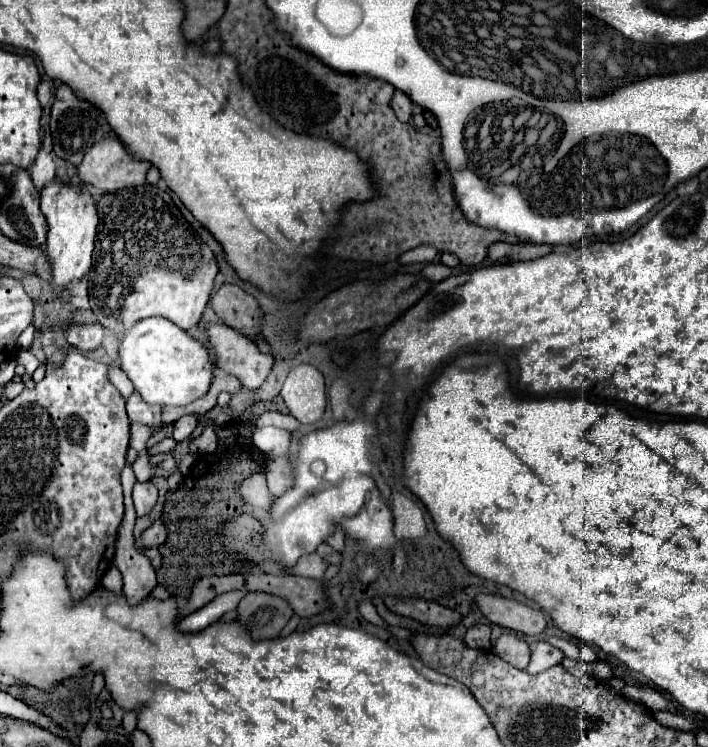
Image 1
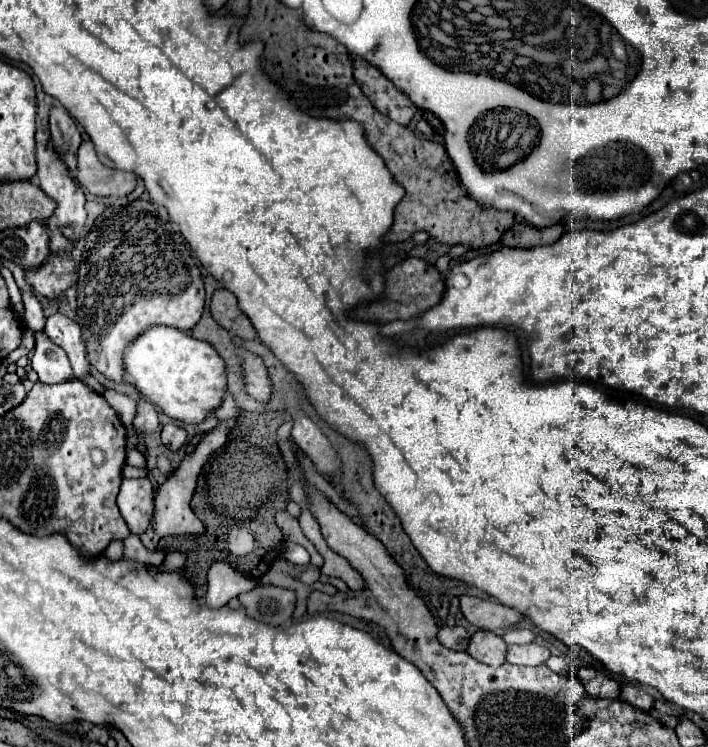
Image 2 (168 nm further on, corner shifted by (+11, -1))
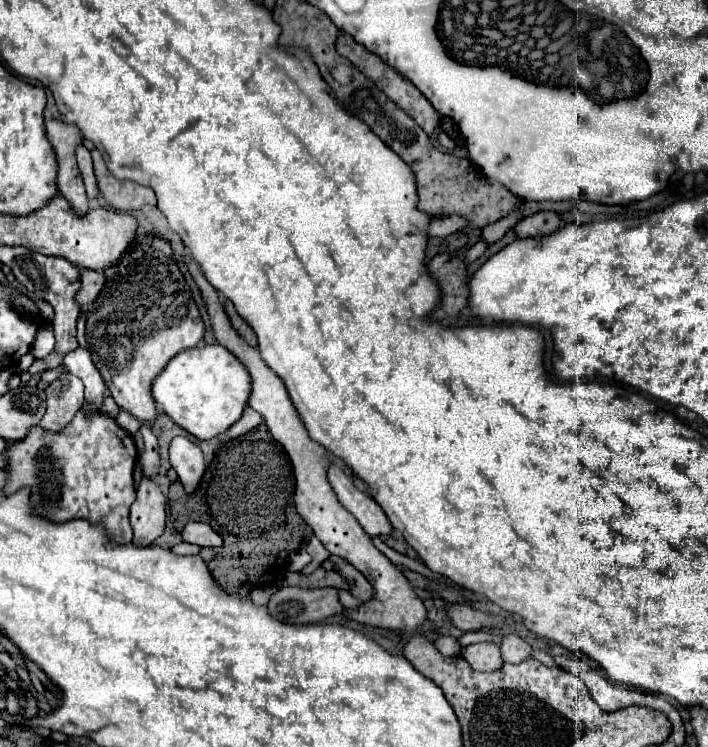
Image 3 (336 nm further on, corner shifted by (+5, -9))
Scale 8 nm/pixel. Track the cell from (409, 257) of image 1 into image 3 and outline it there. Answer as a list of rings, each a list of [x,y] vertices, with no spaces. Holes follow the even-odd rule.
[[[462,216],[434,218],[432,224],[430,224],[430,228],[428,228],[428,234],[430,234],[430,236],[440,236],[440,238],[444,238],[444,236],[450,236],[450,234],[458,232],[458,230],[464,228],[466,224],[468,224],[468,222],[466,222],[466,218],[462,218]]]

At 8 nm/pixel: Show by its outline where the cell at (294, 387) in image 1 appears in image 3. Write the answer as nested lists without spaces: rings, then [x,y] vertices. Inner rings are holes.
[[[334,464],[328,470],[328,478],[330,484],[338,496],[338,500],[348,508],[348,512],[354,514],[354,518],[360,522],[360,526],[364,528],[364,532],[368,532],[368,536],[390,536],[392,534],[392,526],[386,518],[386,514],[382,512],[382,508],[366,494],[362,494],[360,490],[354,488],[352,480]]]

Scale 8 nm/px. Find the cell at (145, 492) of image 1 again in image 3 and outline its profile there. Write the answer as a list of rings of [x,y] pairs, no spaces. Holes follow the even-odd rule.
[[[146,476],[138,484],[138,498],[130,508],[130,522],[134,528],[134,544],[150,546],[166,524],[166,500],[162,490]]]

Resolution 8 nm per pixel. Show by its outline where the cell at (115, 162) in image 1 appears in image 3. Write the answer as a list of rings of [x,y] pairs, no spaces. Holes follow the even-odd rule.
[[[96,148],[92,150],[92,160],[100,194],[106,198],[108,204],[112,204],[112,208],[116,208],[118,212],[130,212],[130,210],[140,210],[142,206],[156,206],[156,194],[148,186],[116,180],[106,168]]]

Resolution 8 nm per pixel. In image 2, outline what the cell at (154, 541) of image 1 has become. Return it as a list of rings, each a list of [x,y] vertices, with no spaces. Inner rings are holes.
[[[226,394],[222,398],[222,404],[214,410],[214,416],[218,416],[220,424],[210,432],[206,434],[206,438],[198,444],[198,448],[194,450],[194,454],[186,456],[182,460],[182,464],[176,468],[176,472],[156,490],[154,494],[154,516],[152,516],[152,528],[154,532],[164,538],[164,536],[170,536],[170,534],[200,534],[204,532],[204,526],[202,522],[194,516],[194,512],[190,510],[190,498],[192,498],[192,492],[194,492],[194,486],[196,486],[196,478],[198,478],[198,472],[202,468],[202,464],[206,462],[206,458],[218,450],[224,442],[226,442],[226,436],[228,436],[228,430],[230,426],[234,424],[238,412],[236,412],[236,404],[232,400],[230,394]]]

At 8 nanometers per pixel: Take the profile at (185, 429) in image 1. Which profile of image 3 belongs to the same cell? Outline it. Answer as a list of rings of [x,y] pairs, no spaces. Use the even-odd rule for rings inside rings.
[[[176,436],[170,442],[170,464],[178,472],[178,478],[186,494],[192,494],[194,488],[198,488],[206,470],[202,450],[188,438]]]

